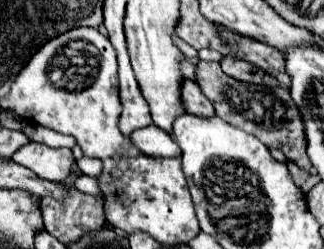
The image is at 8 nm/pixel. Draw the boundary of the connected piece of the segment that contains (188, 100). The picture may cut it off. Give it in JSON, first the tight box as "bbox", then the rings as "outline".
{"bbox":[183,80,215,118],"outline":[[[191,80],[183,82],[183,106],[187,108],[189,114],[195,114],[195,116],[203,116],[203,118],[215,116],[215,108],[211,100],[207,100],[199,90],[199,86]]]}

